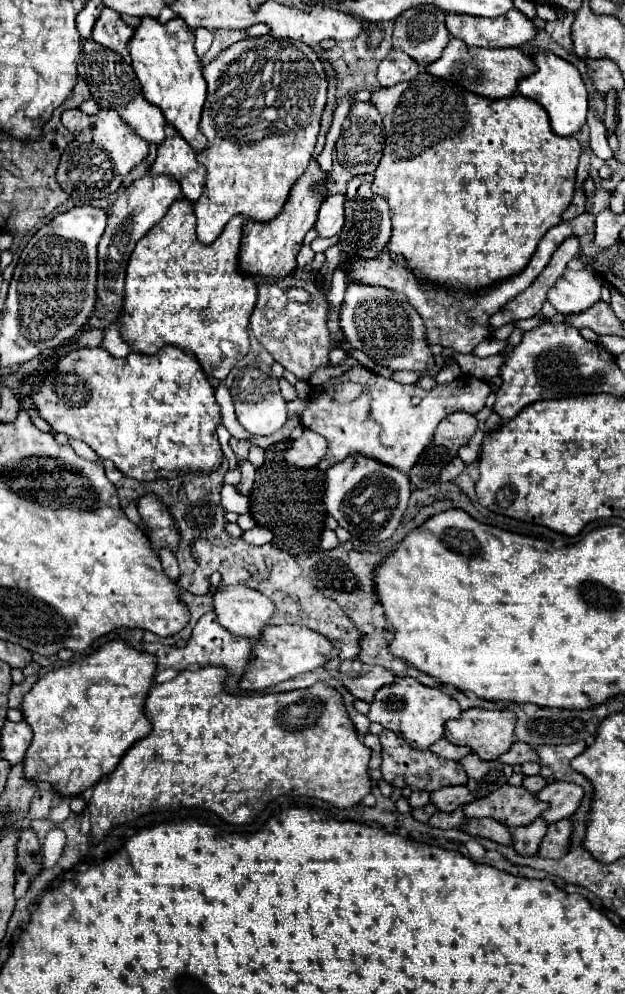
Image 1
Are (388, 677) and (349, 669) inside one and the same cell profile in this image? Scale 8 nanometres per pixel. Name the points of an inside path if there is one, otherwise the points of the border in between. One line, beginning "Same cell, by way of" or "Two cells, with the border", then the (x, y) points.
Same cell, by way of (348, 681)

